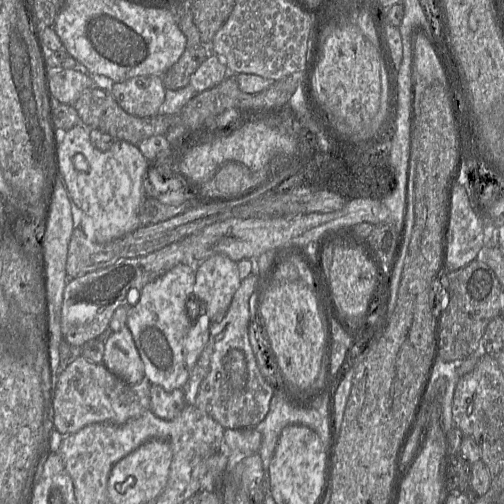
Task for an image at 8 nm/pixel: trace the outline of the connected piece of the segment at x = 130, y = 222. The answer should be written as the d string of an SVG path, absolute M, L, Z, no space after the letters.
M77 124L66 132L60 132L57 147L59 176L63 177L71 201L81 210L80 228L93 242L107 243L141 226L139 207L146 198L143 181L151 163L142 155L138 145L124 140L116 141L106 151L100 151L91 143L90 130L85 125Z

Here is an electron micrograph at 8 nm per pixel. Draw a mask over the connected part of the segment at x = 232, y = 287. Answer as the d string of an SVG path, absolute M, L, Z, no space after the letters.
M214 255L197 266L193 290L194 298L205 304L205 310L211 323L220 322L224 318L241 281L237 262L226 256Z

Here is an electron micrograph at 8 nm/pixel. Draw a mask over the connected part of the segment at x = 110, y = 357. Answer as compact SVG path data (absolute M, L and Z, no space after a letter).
M127 326L106 340L102 364L128 384L137 384L145 378L143 362Z

